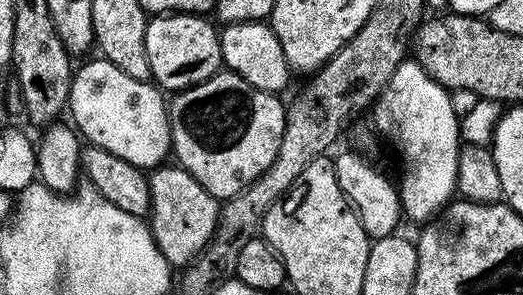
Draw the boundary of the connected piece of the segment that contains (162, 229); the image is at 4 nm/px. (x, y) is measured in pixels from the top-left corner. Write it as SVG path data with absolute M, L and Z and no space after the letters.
M161 166L148 176L150 198L152 199L150 227L152 237L156 239L158 250L162 250L162 254L168 259L169 264L173 266L187 266L195 260L203 248L208 247L212 243L212 236L215 234L216 226L220 222L221 205L184 168L179 166L168 167Z

